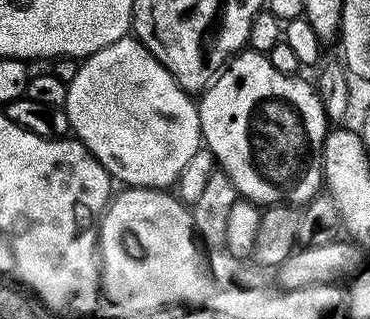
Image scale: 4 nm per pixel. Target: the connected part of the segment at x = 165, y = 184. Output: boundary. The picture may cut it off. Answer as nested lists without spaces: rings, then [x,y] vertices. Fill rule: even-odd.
[[[124,37],[113,41],[113,45],[105,45],[105,49],[97,49],[97,53],[88,55],[76,67],[79,68],[76,69],[75,76],[67,83],[67,105],[65,108],[74,138],[81,140],[89,149],[89,153],[93,153],[93,157],[97,157],[97,161],[110,173],[112,180],[119,182],[120,179],[127,187],[167,189],[178,184],[181,169],[185,169],[185,165],[193,157],[193,153],[197,153],[201,149],[199,109],[196,100],[188,92],[183,91],[181,85],[177,85],[177,81],[171,76],[169,69],[165,69],[165,65],[161,65],[161,61],[157,61],[157,57],[153,57],[153,53],[149,53],[149,49],[145,49],[145,45],[134,37]]]

